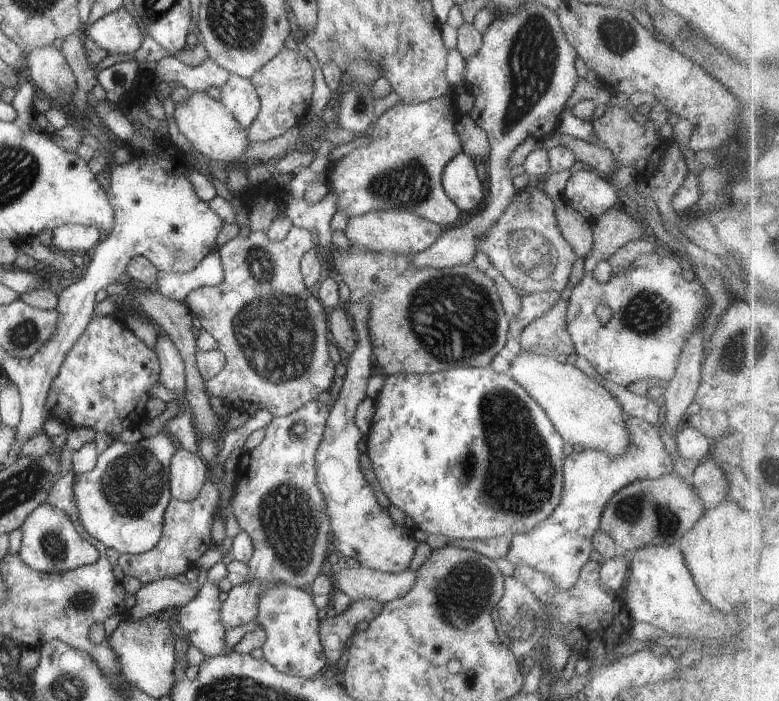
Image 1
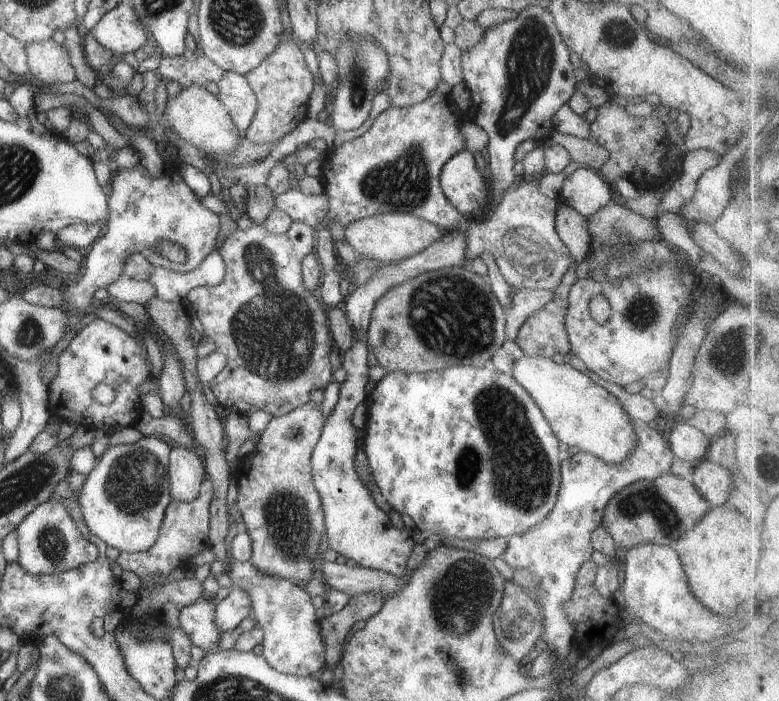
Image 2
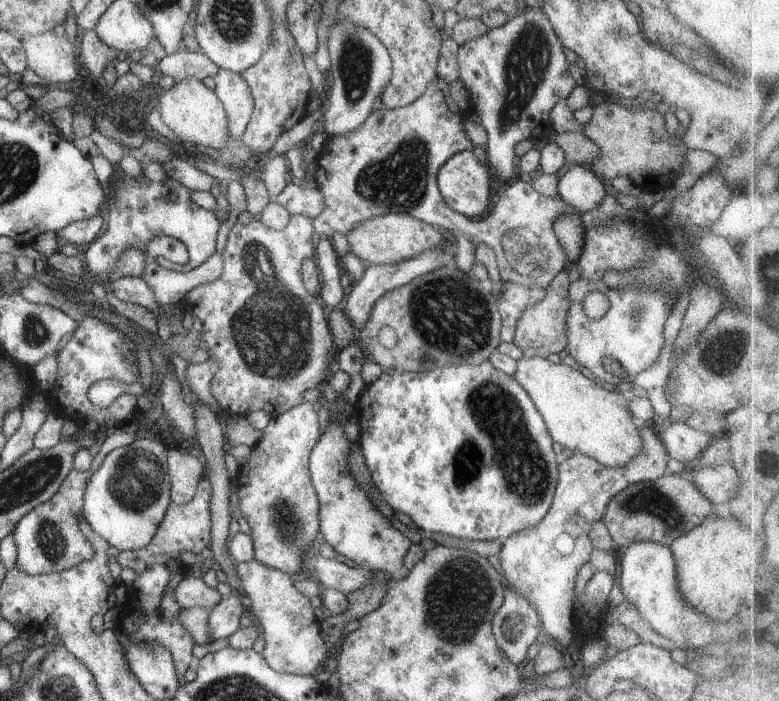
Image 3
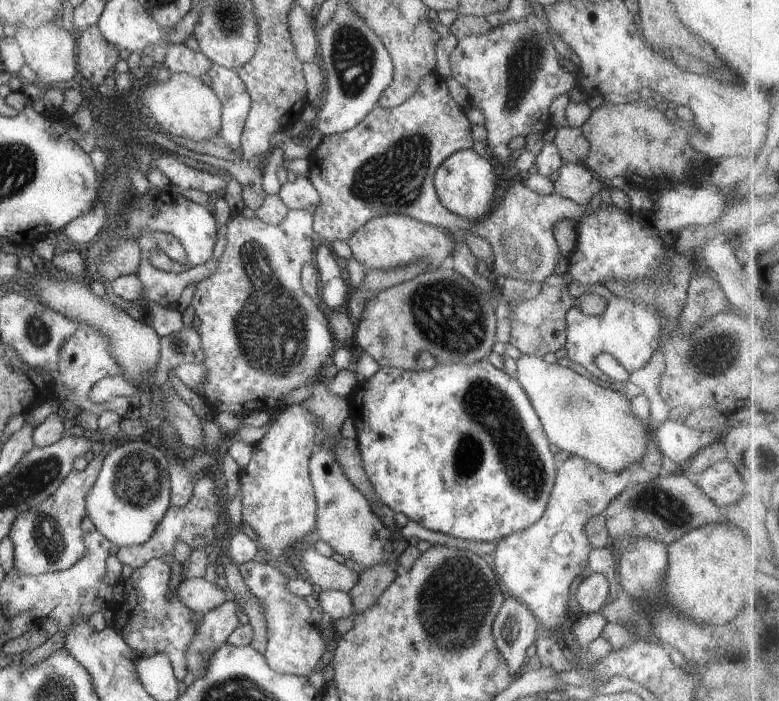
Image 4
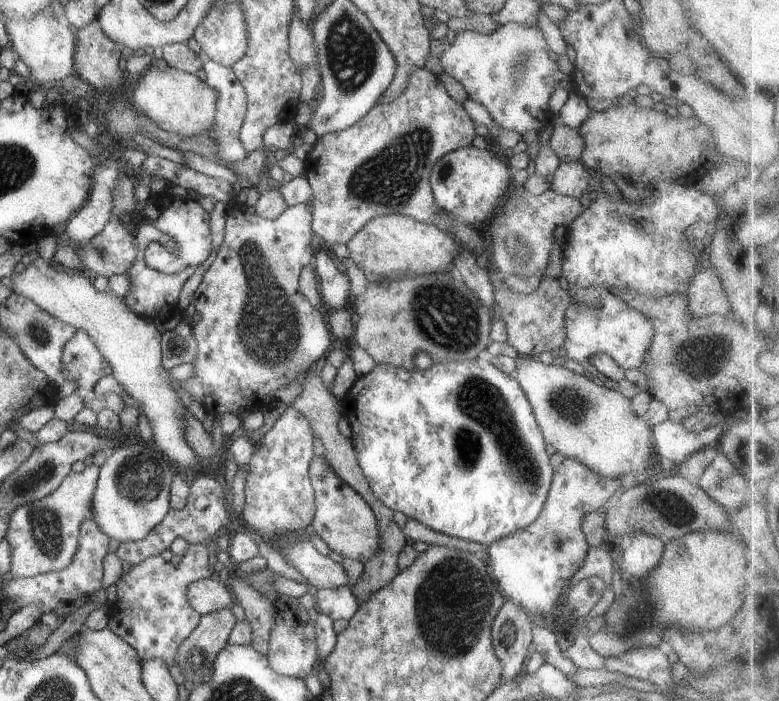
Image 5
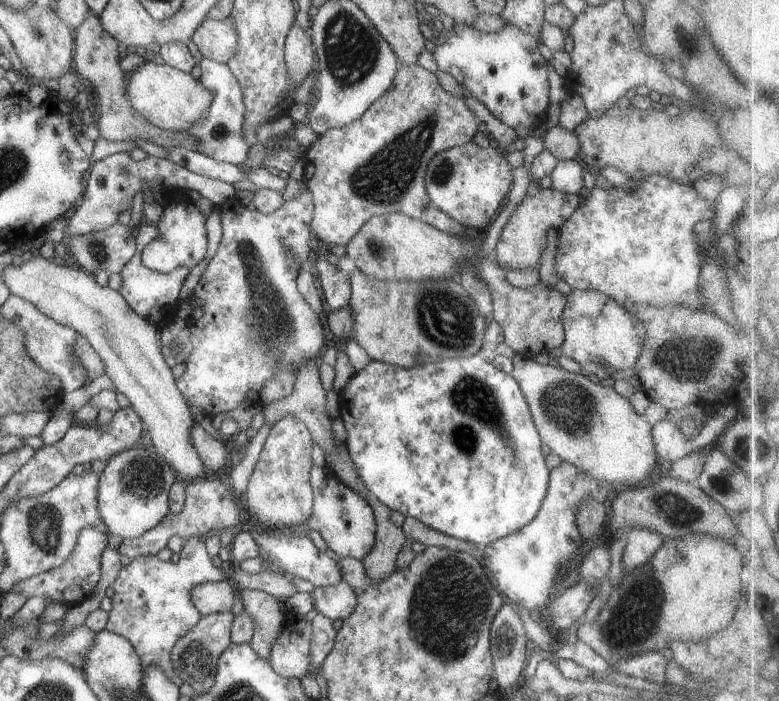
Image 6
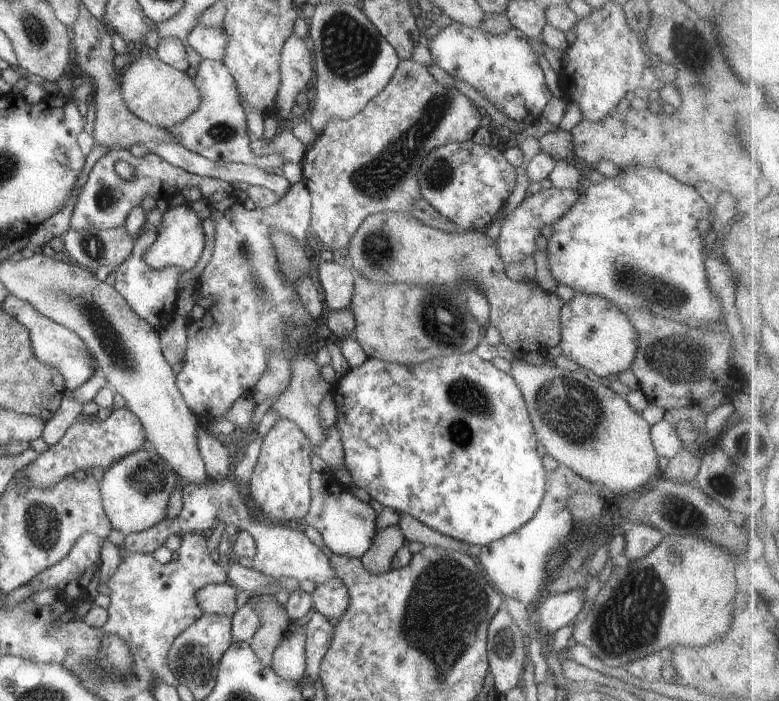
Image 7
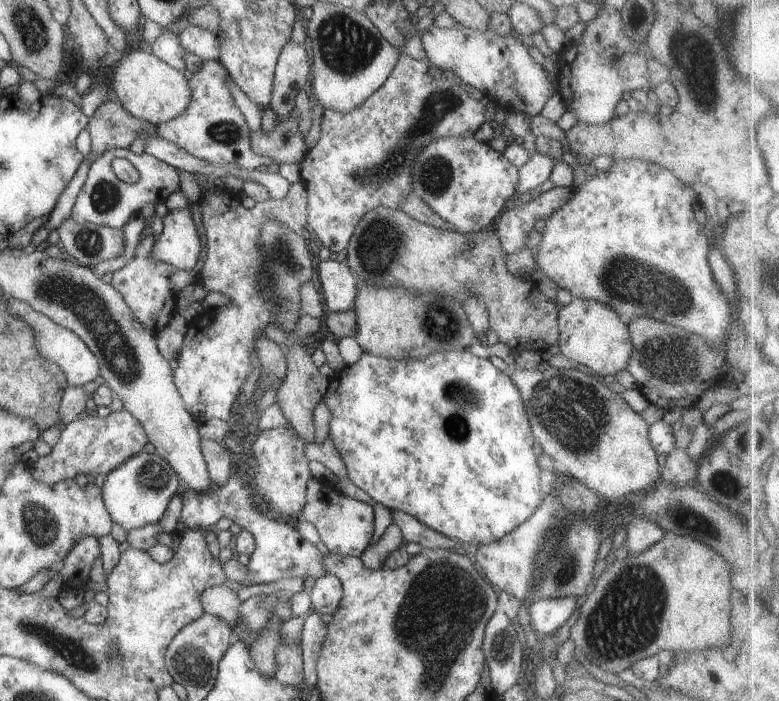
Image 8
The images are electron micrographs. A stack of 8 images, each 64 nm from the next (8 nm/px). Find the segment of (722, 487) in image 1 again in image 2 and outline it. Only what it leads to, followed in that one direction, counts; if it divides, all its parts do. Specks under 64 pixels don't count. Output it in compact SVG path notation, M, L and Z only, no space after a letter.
M703 460L696 464L689 479L712 507L727 505L730 492L734 490L732 471L734 468L723 467L714 462Z

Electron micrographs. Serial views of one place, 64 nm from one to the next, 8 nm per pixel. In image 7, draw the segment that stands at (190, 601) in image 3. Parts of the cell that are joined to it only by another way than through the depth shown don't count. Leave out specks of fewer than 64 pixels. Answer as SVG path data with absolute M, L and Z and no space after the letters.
M230 582L208 584L196 592L196 604L206 613L232 617L238 590Z

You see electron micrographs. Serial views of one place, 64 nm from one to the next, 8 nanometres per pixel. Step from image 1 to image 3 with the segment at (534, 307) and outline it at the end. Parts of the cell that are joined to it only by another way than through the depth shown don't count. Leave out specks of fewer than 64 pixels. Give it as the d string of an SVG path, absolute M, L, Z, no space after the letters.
M504 282L502 298L499 298L500 302L498 302L498 308L502 314L501 342L513 342L514 330L516 330L520 314L526 308L540 302L544 296L546 296L546 290L543 287L525 287Z

